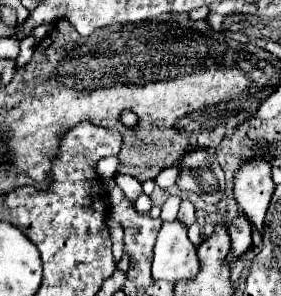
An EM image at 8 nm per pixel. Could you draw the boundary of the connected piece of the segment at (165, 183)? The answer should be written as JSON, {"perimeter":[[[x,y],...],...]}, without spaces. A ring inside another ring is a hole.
{"perimeter":[[[170,167],[166,168],[159,173],[159,175],[155,179],[156,185],[158,185],[161,189],[167,190],[172,187],[179,175],[181,173],[180,167]]]}

